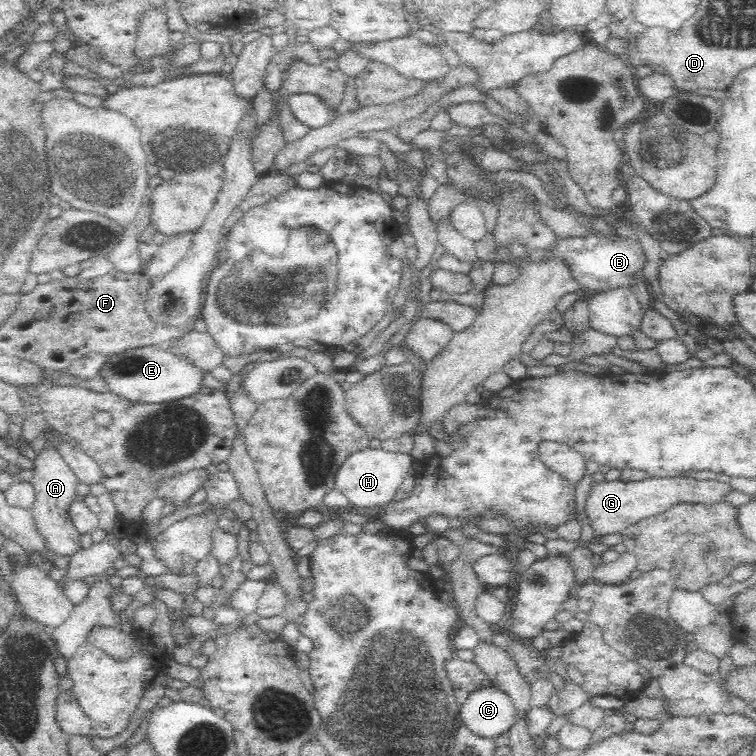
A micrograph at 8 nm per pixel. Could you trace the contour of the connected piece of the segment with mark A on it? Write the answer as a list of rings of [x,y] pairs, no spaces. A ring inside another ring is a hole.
[[[47,426],[45,430],[46,443],[44,448],[38,452],[34,466],[34,477],[29,481],[35,488],[35,501],[30,508],[33,519],[37,524],[38,530],[42,536],[49,540],[49,546],[53,546],[53,551],[57,555],[73,555],[81,549],[79,545],[80,533],[74,526],[74,521],[70,518],[70,507],[74,501],[80,499],[80,495],[76,491],[78,488],[78,478],[68,461],[64,459],[62,449],[80,449],[79,442],[70,436],[67,432],[56,430],[51,426]]]

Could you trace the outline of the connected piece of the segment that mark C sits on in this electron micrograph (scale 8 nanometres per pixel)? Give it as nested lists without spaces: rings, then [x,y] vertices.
[[[496,687],[471,692],[458,717],[458,723],[466,725],[472,734],[492,740],[509,733],[517,721],[510,697]]]

